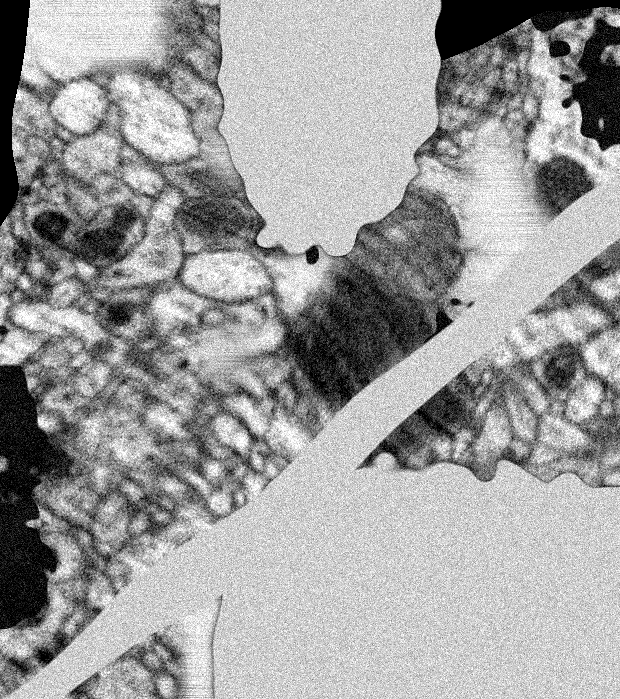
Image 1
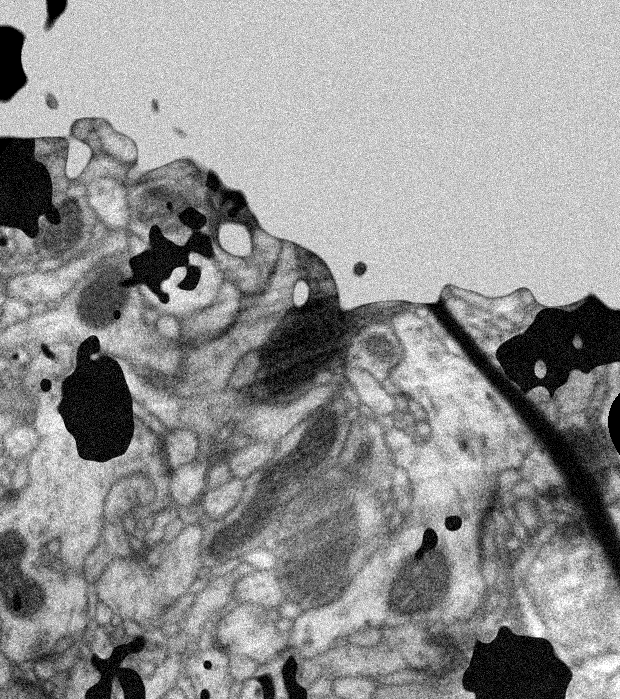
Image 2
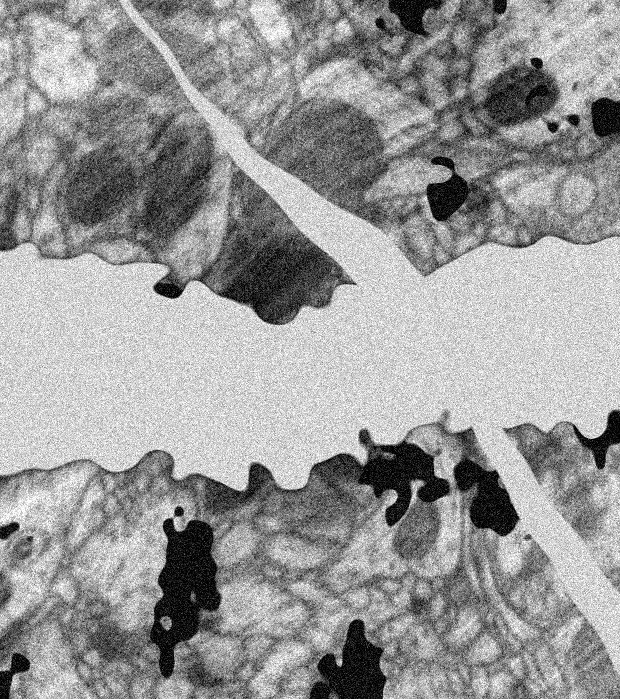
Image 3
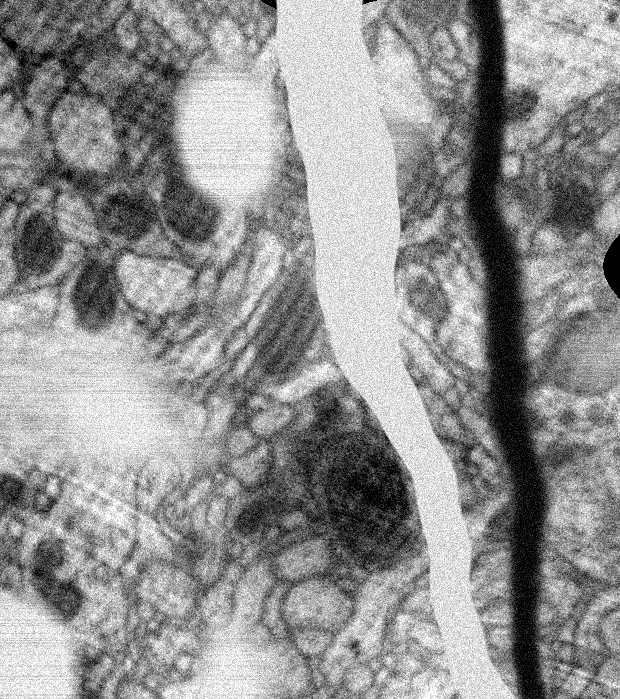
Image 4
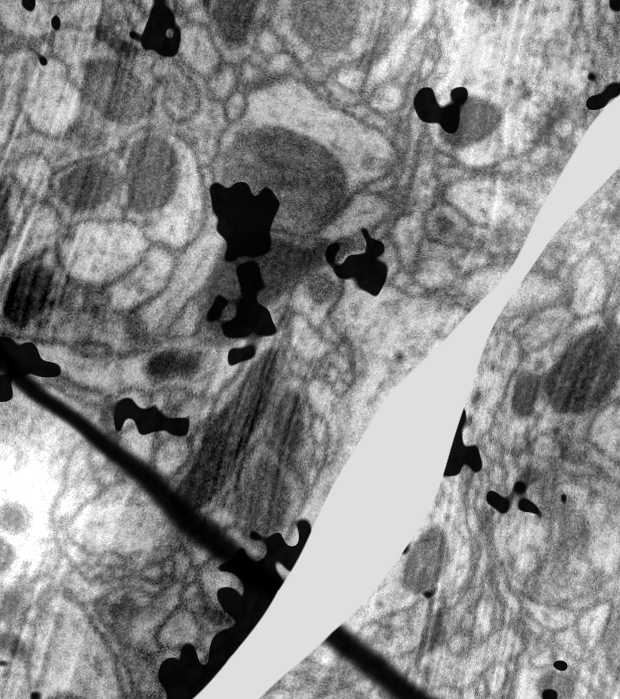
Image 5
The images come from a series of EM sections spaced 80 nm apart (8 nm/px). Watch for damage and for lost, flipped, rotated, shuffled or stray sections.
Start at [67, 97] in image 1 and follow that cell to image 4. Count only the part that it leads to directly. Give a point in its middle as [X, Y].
[1, 124]

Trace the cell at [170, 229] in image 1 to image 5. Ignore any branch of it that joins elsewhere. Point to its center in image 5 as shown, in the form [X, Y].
[38, 232]

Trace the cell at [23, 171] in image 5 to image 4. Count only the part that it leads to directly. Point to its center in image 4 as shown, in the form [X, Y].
[74, 218]

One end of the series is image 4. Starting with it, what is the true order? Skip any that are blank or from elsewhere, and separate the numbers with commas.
4, 2, 5, 3, 1

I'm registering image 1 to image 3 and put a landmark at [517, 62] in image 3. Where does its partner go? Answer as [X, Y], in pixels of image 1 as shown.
[556, 154]

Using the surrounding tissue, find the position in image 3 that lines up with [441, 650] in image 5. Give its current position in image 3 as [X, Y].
[429, 629]

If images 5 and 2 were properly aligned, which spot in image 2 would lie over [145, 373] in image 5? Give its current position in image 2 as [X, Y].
[200, 415]

